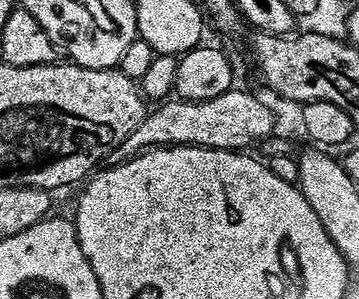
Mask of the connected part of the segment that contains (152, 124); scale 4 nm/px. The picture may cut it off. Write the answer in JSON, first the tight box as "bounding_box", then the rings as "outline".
{"bounding_box":[112,88,277,164],"outline":[[[234,88],[228,90],[223,96],[215,100],[206,102],[183,102],[180,100],[166,100],[156,108],[150,109],[146,113],[143,124],[123,140],[123,144],[113,153],[112,161],[120,164],[129,162],[137,158],[140,154],[148,154],[151,150],[163,150],[171,146],[198,146],[204,150],[231,150],[234,152],[245,152],[258,144],[268,142],[274,137],[277,126],[277,118],[273,115],[273,110],[261,98],[256,98],[253,94],[248,94],[245,90]]]}

